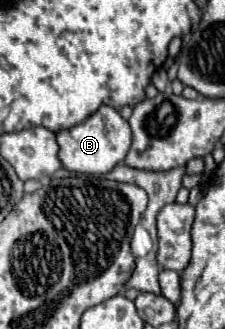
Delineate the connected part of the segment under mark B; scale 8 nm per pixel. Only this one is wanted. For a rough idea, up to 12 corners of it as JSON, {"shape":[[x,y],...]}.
{"shape":[[112,106],[60,130],[60,160],[106,174],[126,158],[132,134]]}

